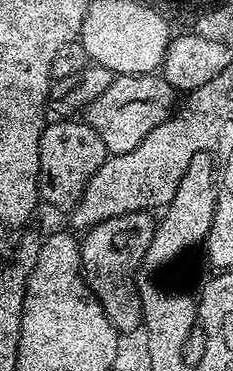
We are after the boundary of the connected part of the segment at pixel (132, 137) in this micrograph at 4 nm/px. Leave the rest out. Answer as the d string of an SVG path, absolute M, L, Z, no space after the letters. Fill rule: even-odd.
M145 72L139 76L115 75L112 86L96 98L84 113L84 120L100 136L110 154L124 154L136 150L160 122L164 122L176 111L174 88L161 74Z

